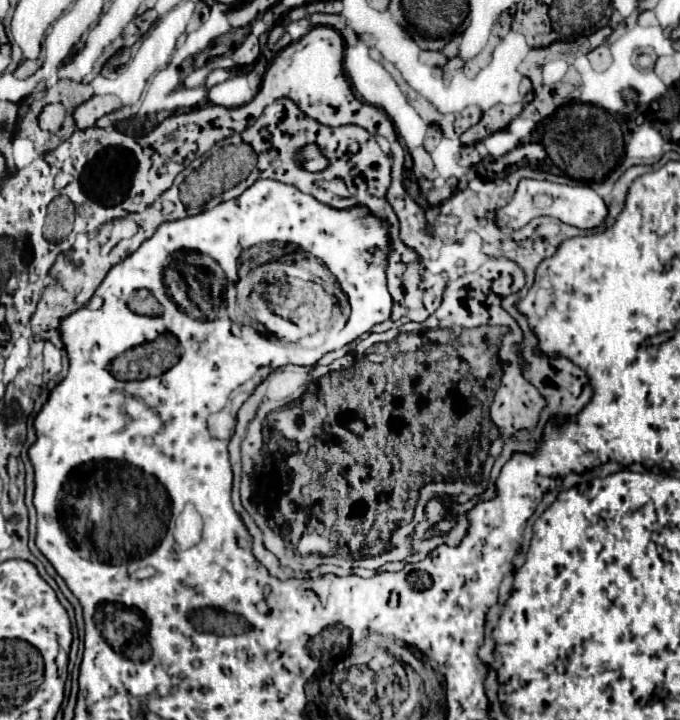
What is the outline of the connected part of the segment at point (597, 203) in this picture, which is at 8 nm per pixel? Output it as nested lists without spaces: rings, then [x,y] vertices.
[[[523,178],[517,186],[513,200],[497,212],[497,224],[517,230],[517,228],[523,228],[535,216],[553,216],[565,224],[587,230],[587,228],[599,226],[605,220],[607,208],[605,208],[605,202],[601,200],[601,196],[589,186],[579,186],[579,184],[567,186],[567,184],[555,184],[555,182],[547,182],[547,180]]]

